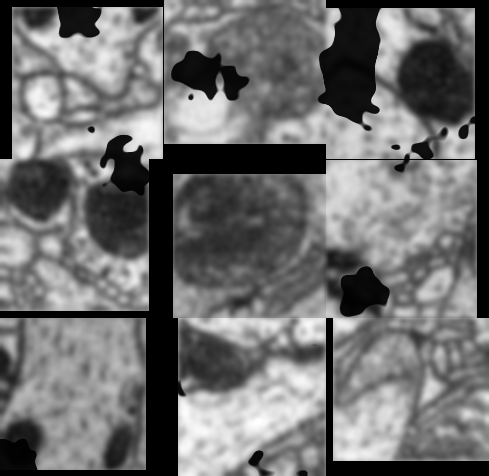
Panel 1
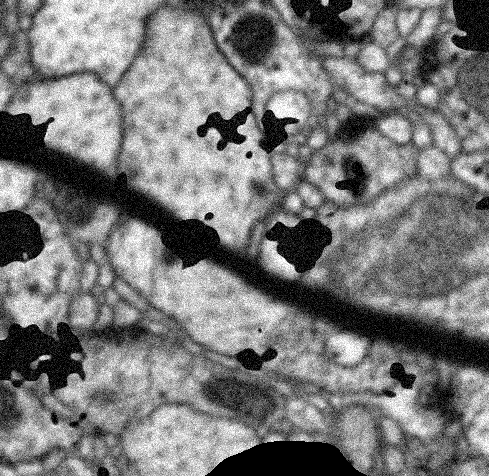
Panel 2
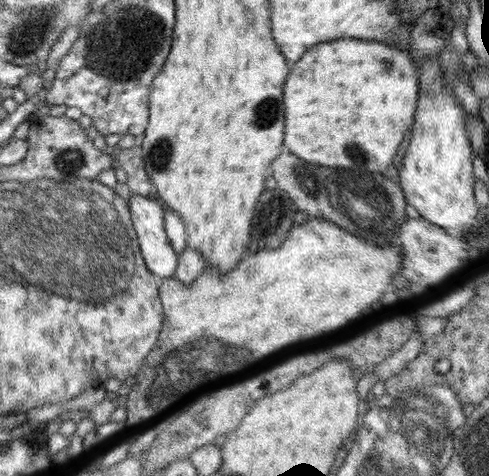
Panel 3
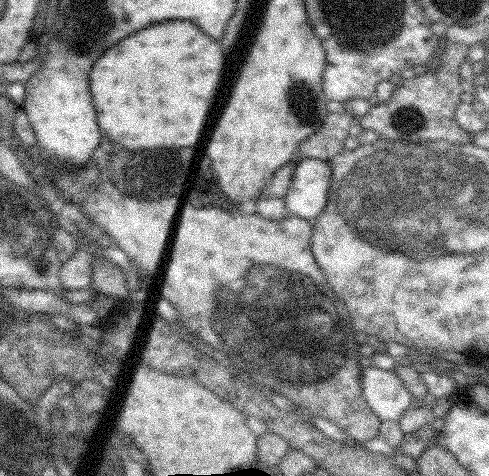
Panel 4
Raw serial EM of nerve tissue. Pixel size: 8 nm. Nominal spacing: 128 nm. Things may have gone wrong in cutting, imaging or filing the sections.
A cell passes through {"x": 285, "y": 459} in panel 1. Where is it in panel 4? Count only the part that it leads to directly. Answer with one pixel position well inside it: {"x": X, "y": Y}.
{"x": 107, "y": 279}

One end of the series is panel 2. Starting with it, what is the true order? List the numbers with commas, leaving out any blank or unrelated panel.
2, 3, 4, 1

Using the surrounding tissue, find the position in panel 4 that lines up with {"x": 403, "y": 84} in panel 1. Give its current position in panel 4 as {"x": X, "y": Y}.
{"x": 118, "y": 32}

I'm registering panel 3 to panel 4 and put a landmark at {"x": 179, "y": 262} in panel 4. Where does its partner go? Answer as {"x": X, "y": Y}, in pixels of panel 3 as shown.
{"x": 294, "y": 310}

